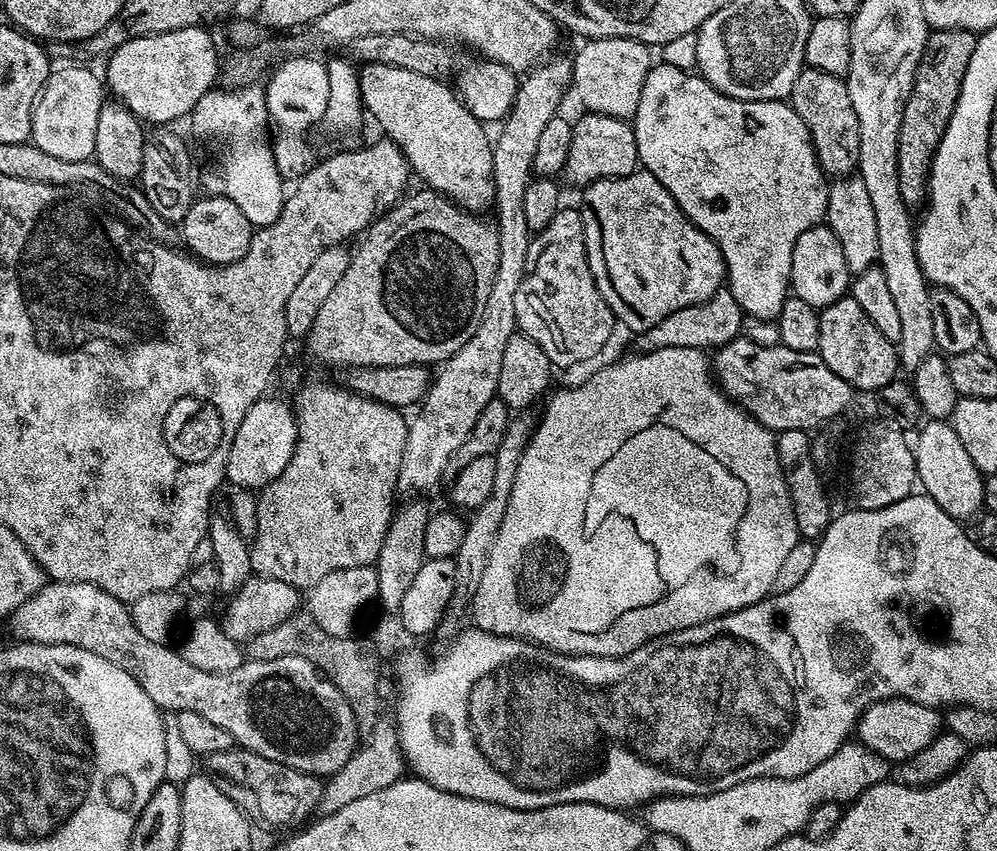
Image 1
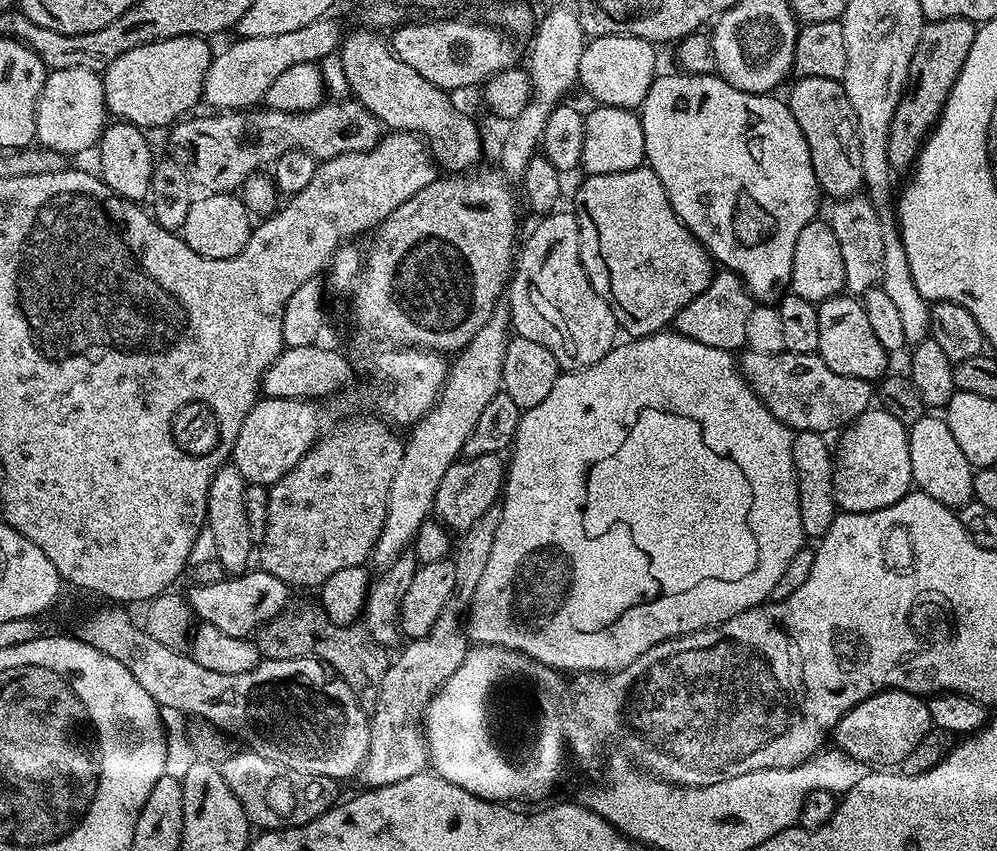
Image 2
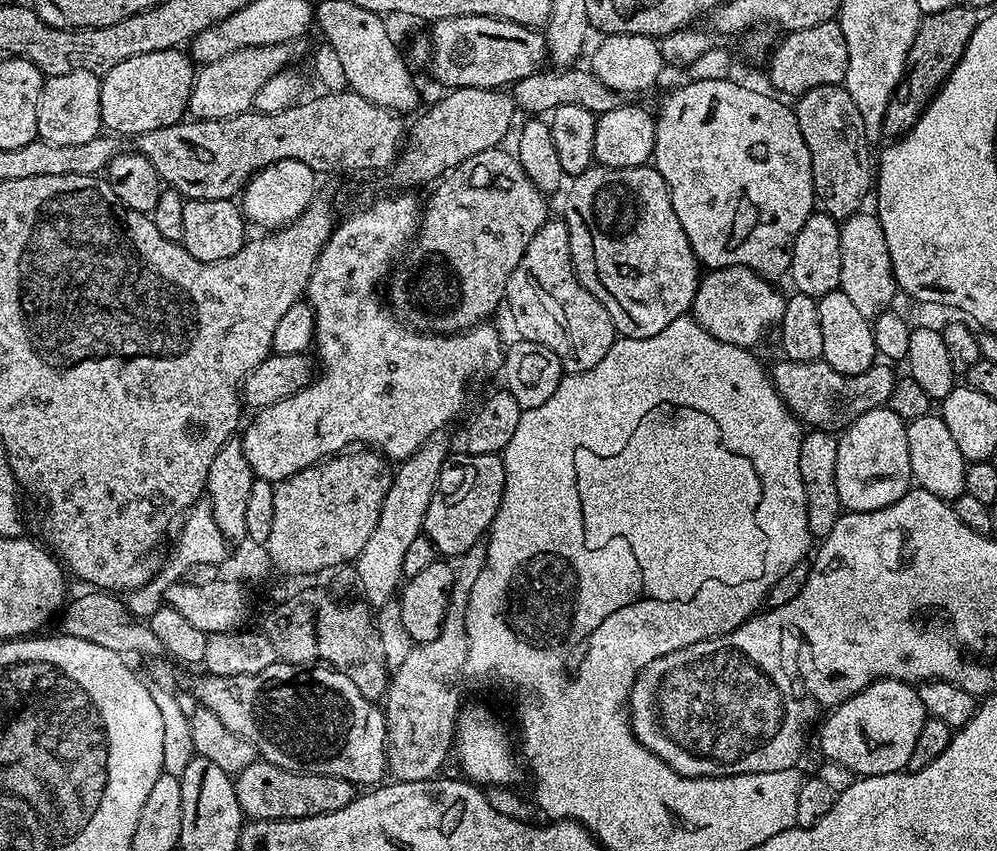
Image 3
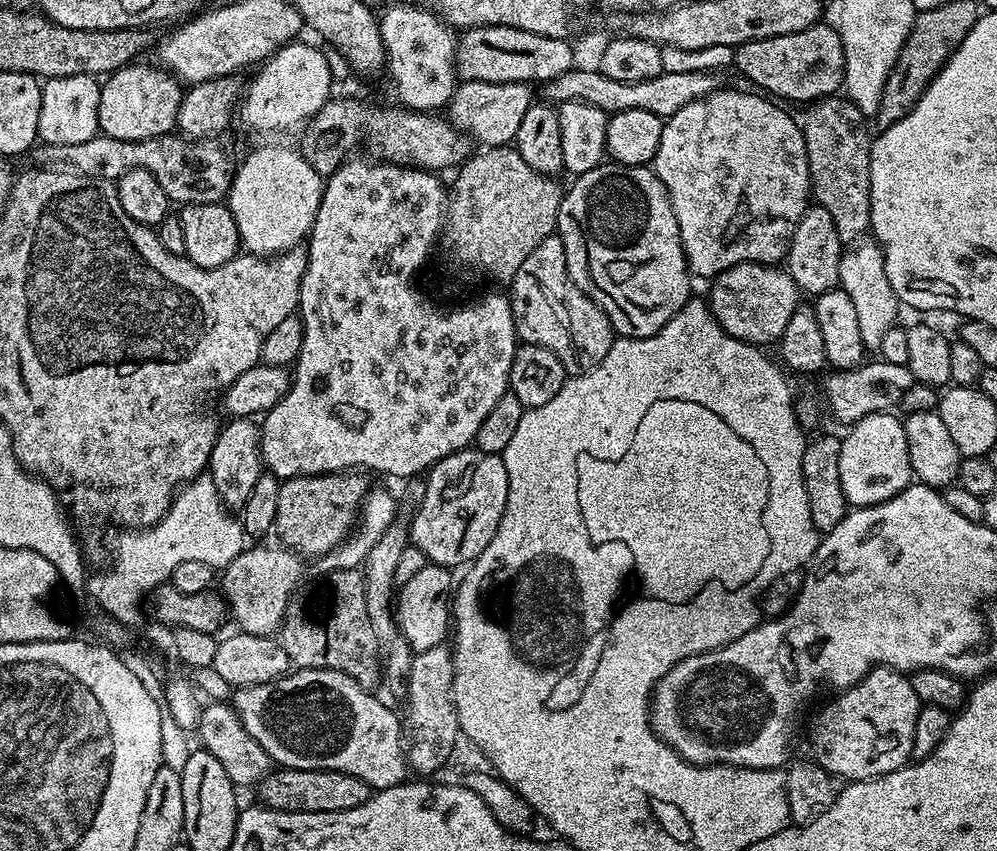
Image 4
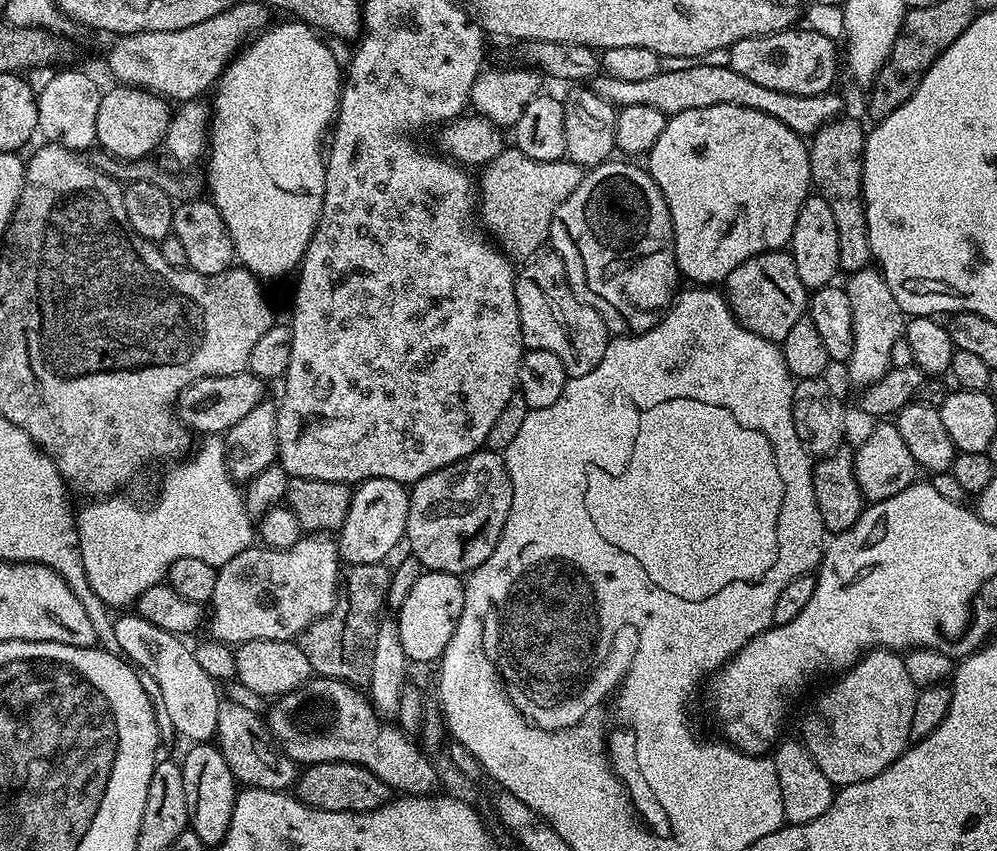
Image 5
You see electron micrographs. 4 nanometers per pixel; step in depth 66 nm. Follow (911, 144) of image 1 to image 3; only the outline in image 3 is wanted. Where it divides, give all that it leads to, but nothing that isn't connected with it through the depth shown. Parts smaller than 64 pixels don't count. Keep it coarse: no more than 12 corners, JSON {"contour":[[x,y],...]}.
{"contour":[[921,19],[882,129],[902,137],[958,66],[981,19]]}

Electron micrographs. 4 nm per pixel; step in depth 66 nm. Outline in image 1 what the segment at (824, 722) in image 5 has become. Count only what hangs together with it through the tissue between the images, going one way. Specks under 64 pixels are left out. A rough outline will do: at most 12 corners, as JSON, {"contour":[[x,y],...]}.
{"contour":[[890,698],[854,729],[889,762],[926,750],[941,731],[937,709]]}

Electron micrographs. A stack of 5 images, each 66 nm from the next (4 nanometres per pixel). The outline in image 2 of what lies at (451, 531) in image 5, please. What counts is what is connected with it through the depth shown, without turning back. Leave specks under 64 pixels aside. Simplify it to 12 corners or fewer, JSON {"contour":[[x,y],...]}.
{"contour":[[457,459],[438,486],[435,519],[463,534],[497,507],[506,464]]}

